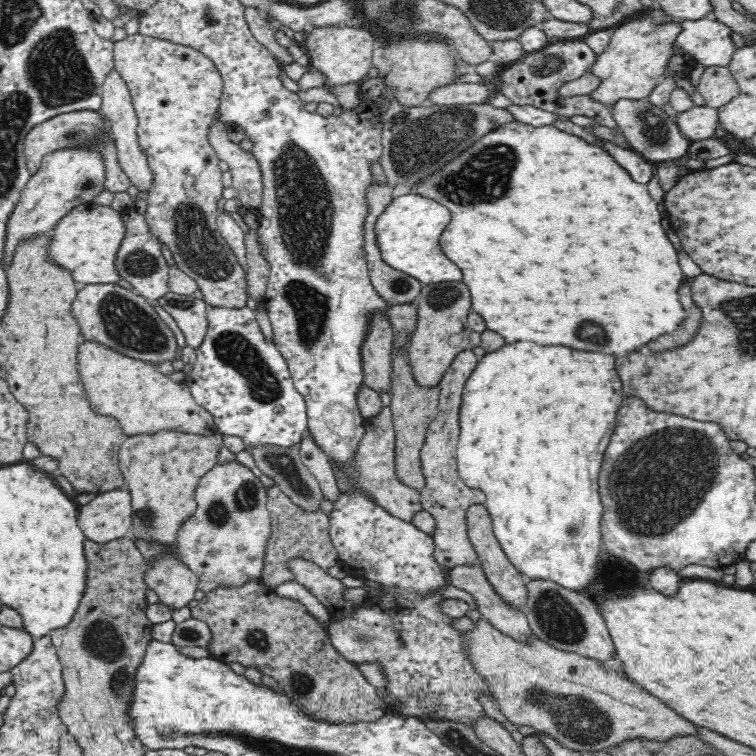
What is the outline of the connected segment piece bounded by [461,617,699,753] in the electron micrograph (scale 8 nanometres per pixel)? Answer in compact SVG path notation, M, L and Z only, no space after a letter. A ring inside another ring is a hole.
M483 617L472 621L472 627L461 631L461 636L466 658L469 658L474 672L483 678L495 704L512 726L531 726L538 733L543 732L557 740L564 748L576 752L608 751L620 746L622 742L638 738L650 742L670 742L680 736L699 737L698 727L694 723L686 720L662 699L640 688L640 685L625 675L606 669L598 659L550 646L534 633L530 633L525 641L514 639L508 633L500 632Z

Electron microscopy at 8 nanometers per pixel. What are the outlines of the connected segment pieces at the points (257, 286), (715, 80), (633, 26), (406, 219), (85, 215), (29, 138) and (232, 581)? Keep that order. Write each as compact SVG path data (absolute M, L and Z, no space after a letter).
M246 229L245 243L245 257L248 264L247 286L249 286L249 294L251 294L255 300L260 300L264 297L266 292L270 267L259 251L256 230Z
M727 66L706 67L698 88L706 104L716 109L726 105L739 93L739 84Z
M649 11L639 18L618 25L604 52L597 55L592 72L602 77L602 84L590 95L613 106L620 98L644 99L651 94L668 71L668 62L677 52L676 38L682 32L679 19L666 14L662 20L653 20Z
M415 192L394 197L378 216L374 227L376 246L382 260L423 285L460 280L462 272L442 254L438 246L438 236L448 222L450 212L444 206L426 200Z
M93 201L70 209L54 225L47 246L47 260L67 270L81 284L112 284L120 278L115 269L115 254L125 235L125 213Z
M82 109L72 112L63 112L58 116L50 117L48 120L37 124L28 132L23 145L27 167L31 174L36 174L42 164L42 158L46 154L58 152L58 150L86 150L98 147L97 152L103 162L104 191L116 193L124 192L131 185L130 177L122 169L118 161L118 149L115 144L113 133L110 130L109 122L100 110Z
M237 461L216 464L200 480L194 497L196 512L182 524L172 548L155 542L133 541L145 560L157 557L164 551L172 551L198 575L197 588L205 593L216 588L236 588L254 580L262 582L266 546L272 530L270 511L267 509L267 489L260 478Z

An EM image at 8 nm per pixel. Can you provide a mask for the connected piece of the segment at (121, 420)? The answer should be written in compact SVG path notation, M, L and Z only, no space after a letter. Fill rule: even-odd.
M83 340L78 349L77 364L92 412L115 419L128 437L138 434L152 436L156 432L164 431L194 432L202 436L218 433L213 416L197 404L186 381L174 382L169 376L148 365L146 361L120 355L108 347Z

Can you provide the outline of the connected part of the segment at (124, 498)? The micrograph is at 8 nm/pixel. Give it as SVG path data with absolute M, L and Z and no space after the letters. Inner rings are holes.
M123 488L96 495L86 505L79 506L78 524L87 540L98 544L106 544L113 540L129 536L132 528L131 494Z

